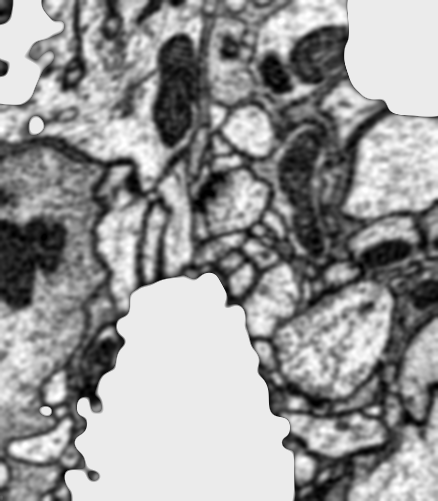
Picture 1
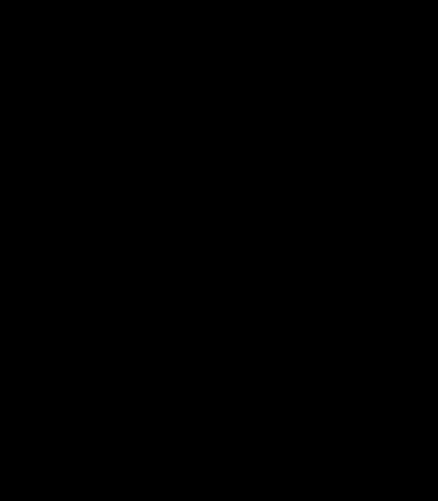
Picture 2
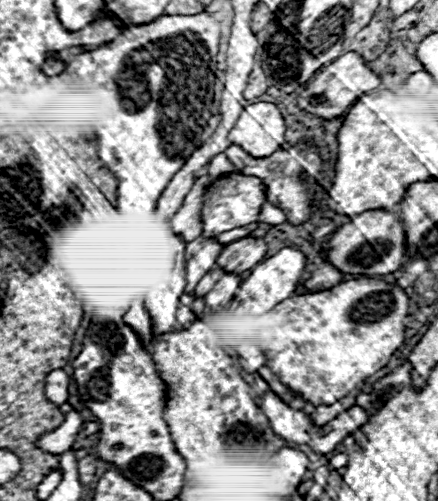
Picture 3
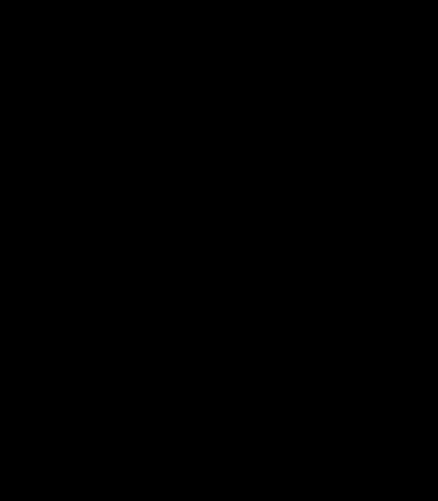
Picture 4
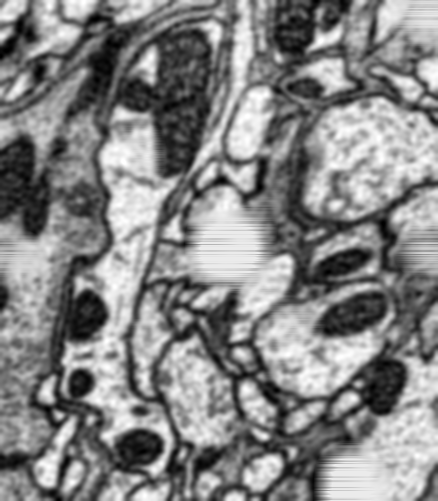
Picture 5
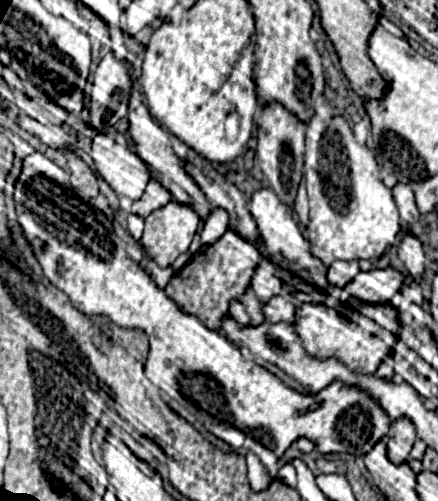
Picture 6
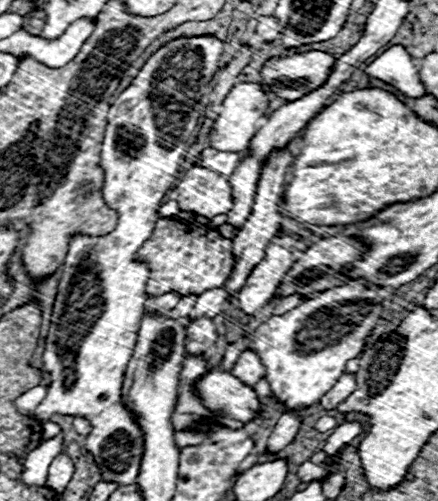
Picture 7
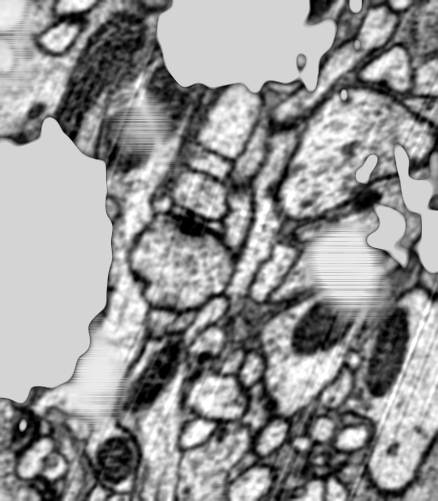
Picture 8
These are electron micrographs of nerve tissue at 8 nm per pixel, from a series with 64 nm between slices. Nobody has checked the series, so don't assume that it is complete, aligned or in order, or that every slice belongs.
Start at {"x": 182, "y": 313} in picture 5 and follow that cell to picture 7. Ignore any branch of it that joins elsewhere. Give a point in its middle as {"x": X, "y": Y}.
{"x": 201, "y": 336}

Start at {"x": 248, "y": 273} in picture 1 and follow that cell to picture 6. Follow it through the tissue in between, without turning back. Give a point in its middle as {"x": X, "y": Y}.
{"x": 267, "y": 282}

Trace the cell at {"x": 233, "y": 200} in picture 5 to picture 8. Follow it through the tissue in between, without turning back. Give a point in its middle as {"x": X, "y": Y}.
{"x": 205, "y": 197}

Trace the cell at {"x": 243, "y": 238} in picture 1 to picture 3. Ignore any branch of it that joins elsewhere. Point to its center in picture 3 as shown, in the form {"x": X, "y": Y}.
{"x": 202, "y": 254}

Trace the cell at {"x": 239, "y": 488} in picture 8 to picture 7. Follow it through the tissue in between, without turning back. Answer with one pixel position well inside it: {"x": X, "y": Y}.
{"x": 262, "y": 481}

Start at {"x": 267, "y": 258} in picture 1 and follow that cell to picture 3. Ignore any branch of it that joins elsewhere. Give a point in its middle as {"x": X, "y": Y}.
{"x": 242, "y": 255}

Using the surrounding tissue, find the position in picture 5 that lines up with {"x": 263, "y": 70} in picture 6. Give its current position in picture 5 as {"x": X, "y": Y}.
{"x": 399, "y": 205}

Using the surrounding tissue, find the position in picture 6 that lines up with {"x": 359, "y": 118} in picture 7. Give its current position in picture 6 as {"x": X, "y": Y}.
{"x": 163, "y": 65}

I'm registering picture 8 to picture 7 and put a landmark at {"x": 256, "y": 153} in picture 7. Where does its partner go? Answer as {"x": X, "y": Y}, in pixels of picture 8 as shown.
{"x": 255, "y": 162}

